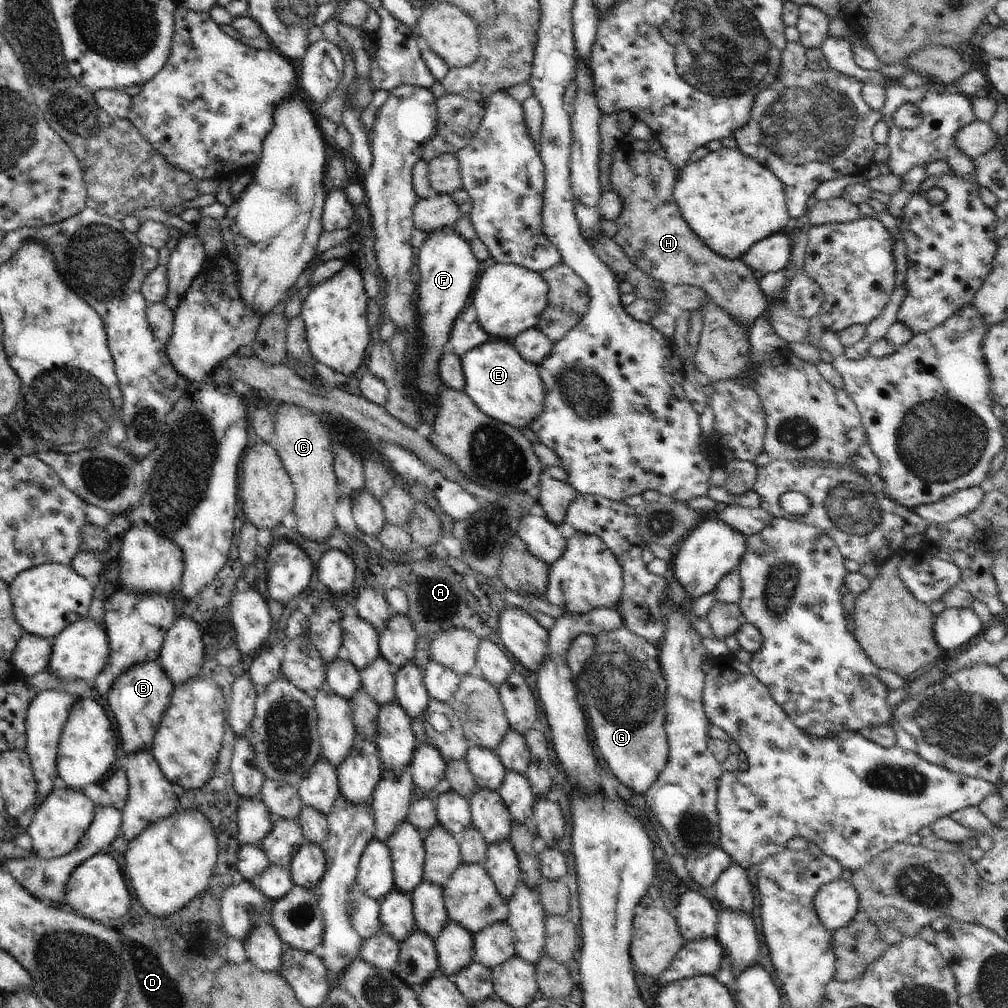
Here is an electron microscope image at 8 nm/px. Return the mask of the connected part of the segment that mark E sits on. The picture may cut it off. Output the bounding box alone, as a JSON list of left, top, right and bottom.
[459,338,545,430]

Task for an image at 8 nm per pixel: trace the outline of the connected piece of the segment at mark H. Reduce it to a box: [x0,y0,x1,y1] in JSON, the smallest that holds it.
[610,146,768,329]

